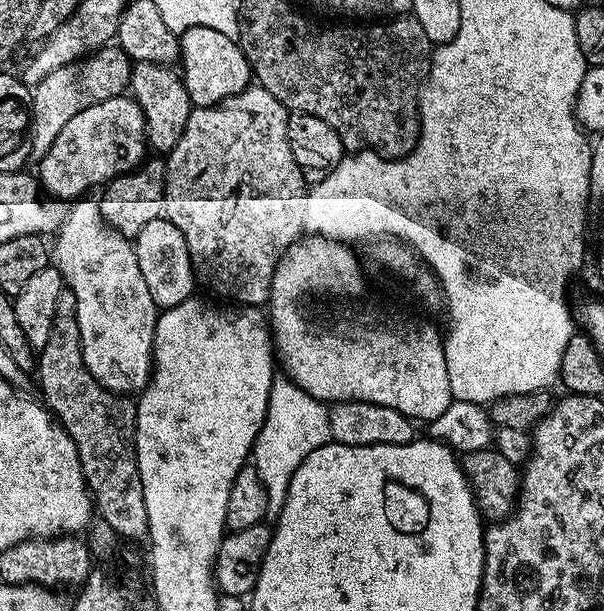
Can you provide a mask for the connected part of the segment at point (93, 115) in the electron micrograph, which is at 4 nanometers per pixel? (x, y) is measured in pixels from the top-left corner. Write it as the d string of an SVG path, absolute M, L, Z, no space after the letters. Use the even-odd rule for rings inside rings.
M129 95L104 99L84 107L56 135L56 143L37 162L37 180L54 199L78 199L89 189L97 190L106 182L138 168L148 157L144 111Z

